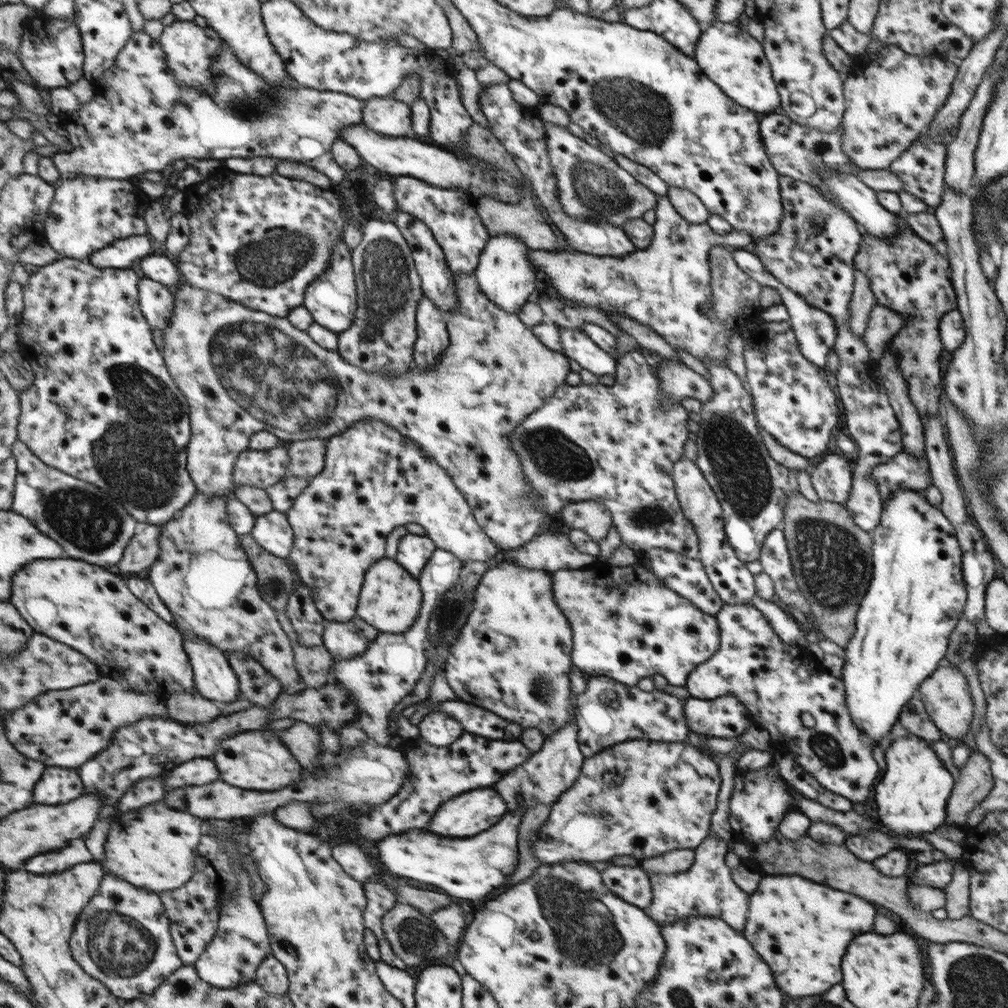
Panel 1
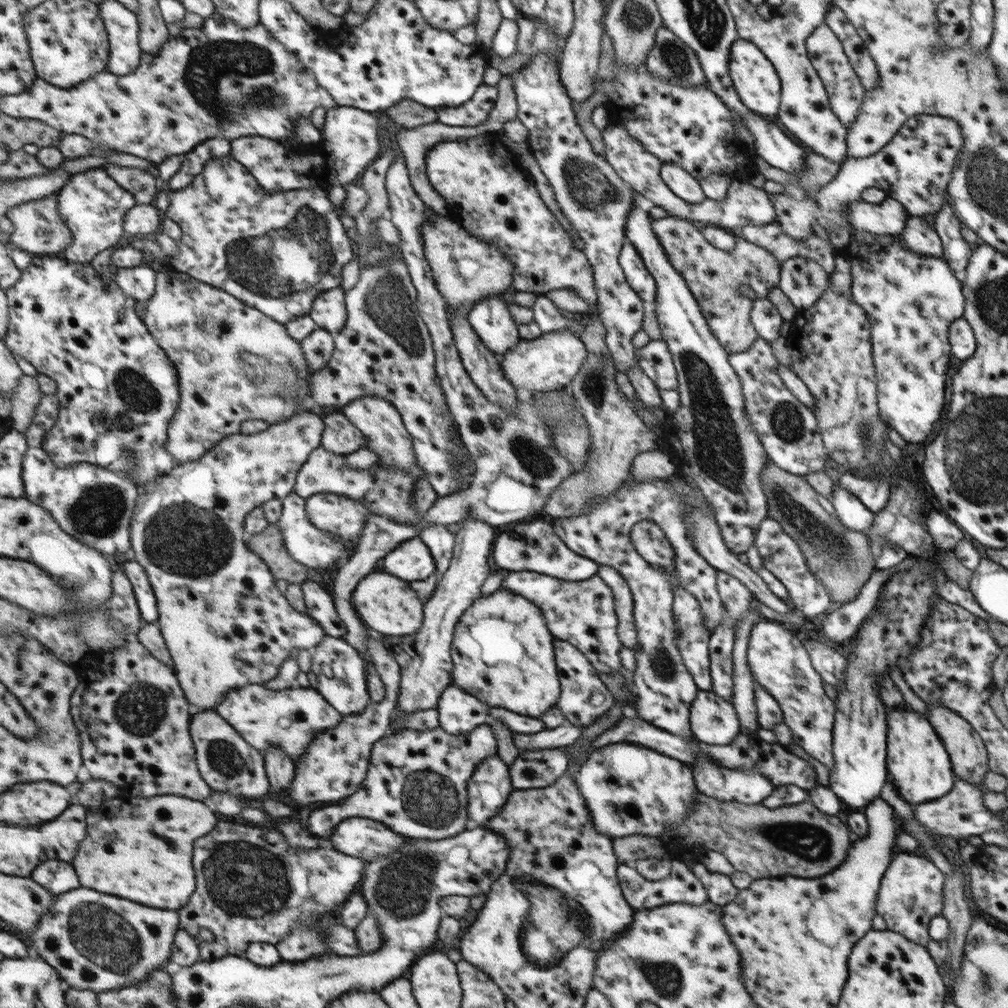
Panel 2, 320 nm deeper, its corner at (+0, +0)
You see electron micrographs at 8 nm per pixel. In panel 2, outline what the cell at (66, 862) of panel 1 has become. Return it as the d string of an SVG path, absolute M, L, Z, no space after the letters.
M58 858L46 860L37 866L32 872L32 879L55 895L82 887L73 863Z

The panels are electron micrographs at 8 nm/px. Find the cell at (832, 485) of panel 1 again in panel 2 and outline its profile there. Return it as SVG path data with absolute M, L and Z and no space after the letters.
M839 486L837 490L831 492L830 503L833 506L835 517L845 528L866 532L872 526L874 513L867 510L853 494Z

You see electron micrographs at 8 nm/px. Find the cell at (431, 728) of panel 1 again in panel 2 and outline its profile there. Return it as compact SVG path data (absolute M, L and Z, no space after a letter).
M449 685L439 696L436 707L437 727L450 735L469 733L471 729L489 722L487 703Z

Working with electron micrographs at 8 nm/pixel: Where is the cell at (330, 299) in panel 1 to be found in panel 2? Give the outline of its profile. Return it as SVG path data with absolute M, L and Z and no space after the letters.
M342 286L320 294L312 305L310 315L319 328L334 334L341 332L348 324L347 290Z

